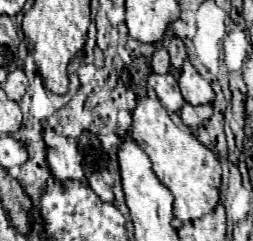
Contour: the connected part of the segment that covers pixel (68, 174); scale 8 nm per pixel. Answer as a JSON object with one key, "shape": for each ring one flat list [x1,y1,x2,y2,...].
{"shape":[[44,128,42,138,46,144,46,160,54,176,58,180,86,182,84,172,82,172,82,156,76,148,76,142,68,140,62,134,56,134,54,128]]}

